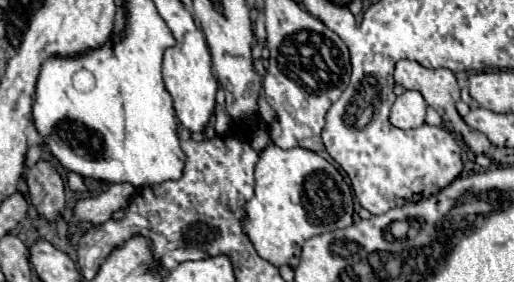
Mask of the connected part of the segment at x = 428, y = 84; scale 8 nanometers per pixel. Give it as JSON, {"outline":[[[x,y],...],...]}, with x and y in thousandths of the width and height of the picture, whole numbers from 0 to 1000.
{"outline":[[[778,213],[767,241],[770,298],[790,319],[813,319],[833,376],[840,376],[864,426],[868,461],[895,468],[899,426],[887,397],[887,362],[895,355],[895,312],[887,270],[872,241],[825,241],[802,213]]]}

